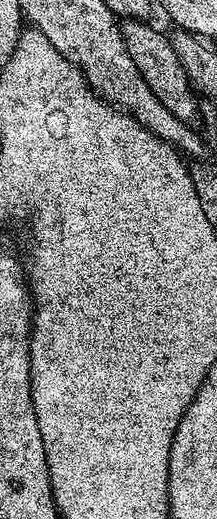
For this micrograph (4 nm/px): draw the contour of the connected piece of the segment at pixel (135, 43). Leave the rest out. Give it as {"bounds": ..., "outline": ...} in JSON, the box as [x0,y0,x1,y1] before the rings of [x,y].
{"bounds":[120,20,201,125],"outline":[[[124,20],[120,24],[126,54],[130,54],[130,62],[138,66],[138,74],[142,74],[146,86],[154,90],[158,102],[162,102],[162,106],[166,106],[166,110],[170,110],[170,114],[174,114],[174,118],[178,118],[183,124],[195,125],[201,104],[198,93],[193,88],[186,70],[182,70],[182,62],[178,62],[178,54],[174,54],[171,39],[167,35],[163,36],[158,29],[151,28],[150,25],[151,23],[143,20]]]}

